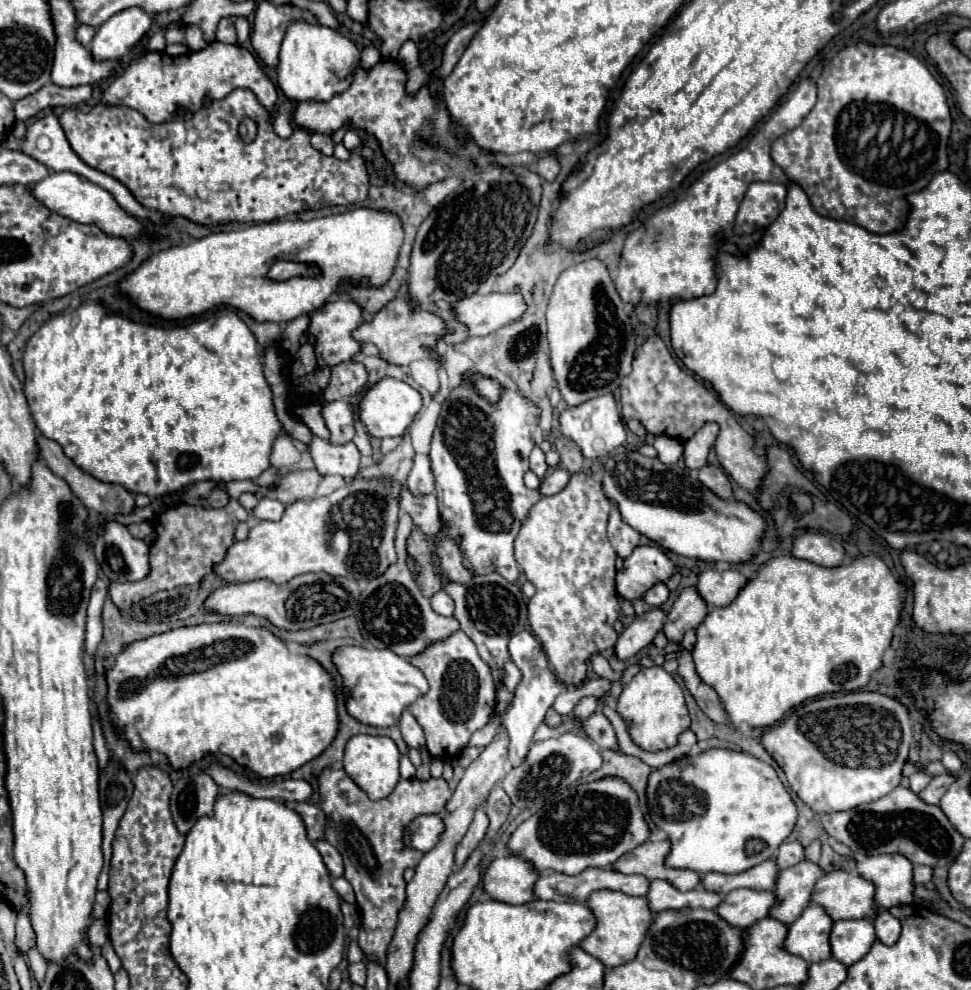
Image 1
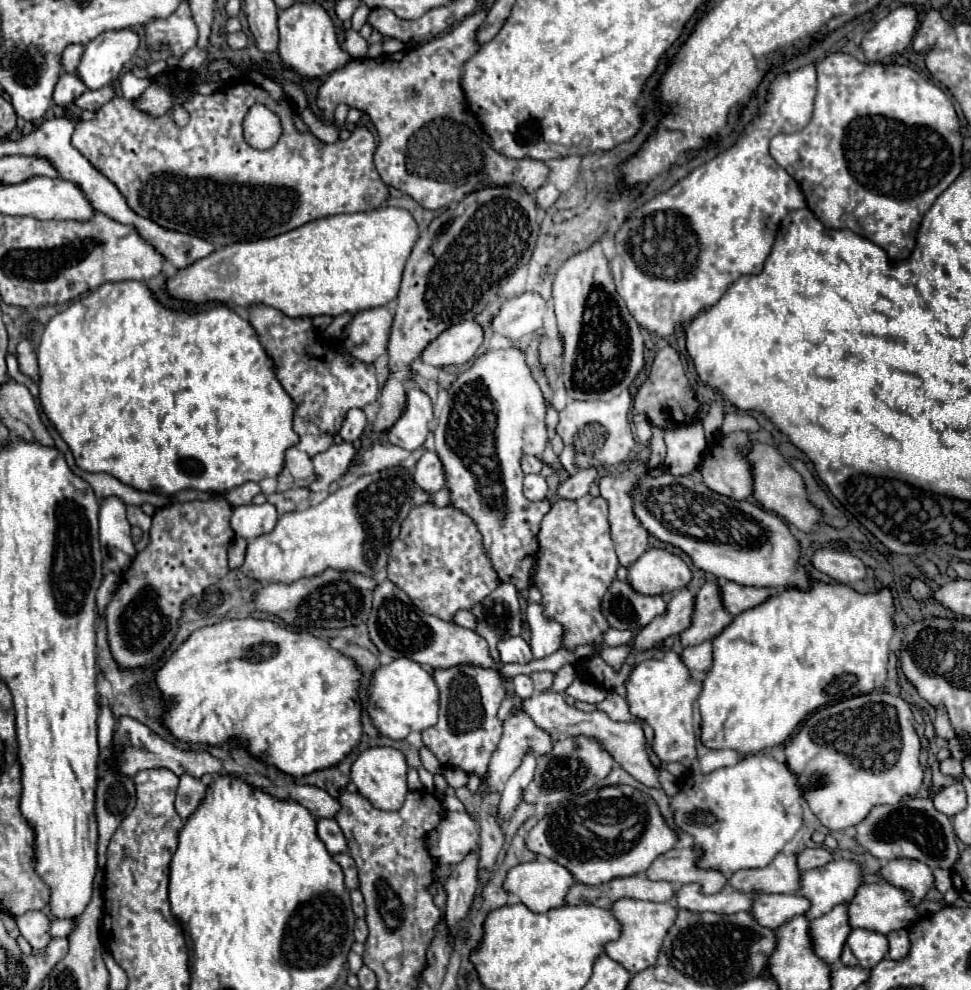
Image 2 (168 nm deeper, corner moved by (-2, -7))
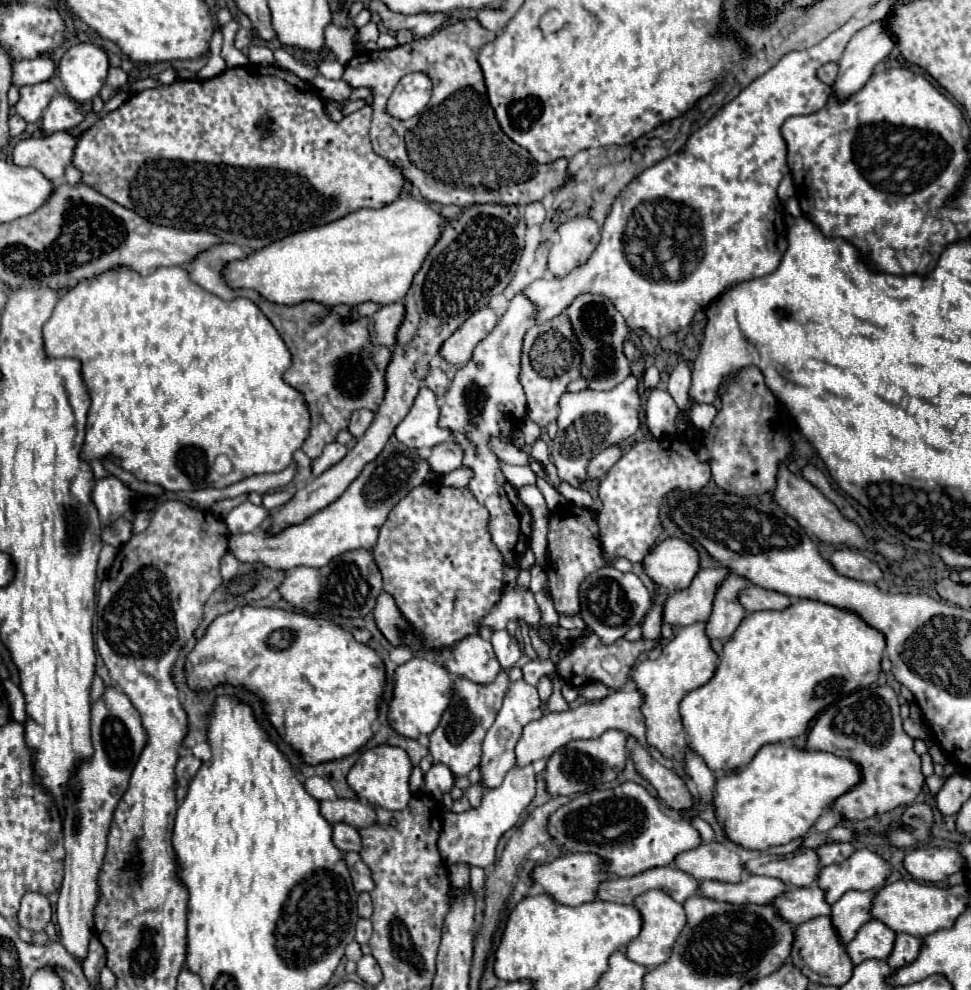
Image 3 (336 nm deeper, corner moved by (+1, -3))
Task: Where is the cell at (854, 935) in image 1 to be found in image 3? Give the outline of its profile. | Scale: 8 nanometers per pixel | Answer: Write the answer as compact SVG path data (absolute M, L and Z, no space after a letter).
M869 921L859 929L857 937L847 945L849 957L855 965L867 959L887 959L895 945L895 931L889 929L883 921Z

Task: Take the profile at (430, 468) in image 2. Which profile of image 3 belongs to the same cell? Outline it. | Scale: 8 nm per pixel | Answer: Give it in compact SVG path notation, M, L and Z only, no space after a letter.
M447 441L443 445L435 445L431 449L431 455L427 457L427 463L439 475L451 473L463 465L463 449L453 441Z

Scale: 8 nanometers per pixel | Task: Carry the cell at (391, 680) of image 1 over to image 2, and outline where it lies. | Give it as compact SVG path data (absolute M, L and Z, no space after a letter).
M406 657L376 667L368 687L368 715L372 725L390 739L406 739L410 731L428 729L438 721L438 687L432 673Z

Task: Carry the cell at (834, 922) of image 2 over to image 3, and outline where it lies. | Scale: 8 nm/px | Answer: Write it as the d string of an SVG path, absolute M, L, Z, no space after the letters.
M847 891L837 903L833 903L831 919L843 943L849 943L857 931L873 919L871 903L877 891Z

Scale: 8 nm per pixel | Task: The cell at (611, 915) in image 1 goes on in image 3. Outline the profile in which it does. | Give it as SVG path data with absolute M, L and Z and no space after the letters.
M653 889L651 893L643 893L643 897L639 897L639 901L635 901L635 907L643 915L643 929L641 929L639 937L627 945L627 957L649 969L659 967L671 957L673 945L687 923L685 909L681 903L677 903L673 897L669 897L667 893L663 893L659 889Z

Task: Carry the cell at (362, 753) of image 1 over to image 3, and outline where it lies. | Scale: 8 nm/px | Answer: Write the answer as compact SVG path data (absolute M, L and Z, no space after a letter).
M379 745L373 749L367 749L357 763L351 767L347 775L349 787L357 793L359 799L365 799L367 803L375 807L383 807L389 811L401 811L407 807L411 799L411 789L409 789L409 775L411 775L411 761L409 755L401 747L391 747L391 745Z

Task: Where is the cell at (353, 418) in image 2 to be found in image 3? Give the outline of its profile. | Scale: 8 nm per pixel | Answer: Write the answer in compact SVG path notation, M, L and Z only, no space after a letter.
M367 409L355 411L353 417L351 417L351 421L349 421L349 433L355 439L361 439L365 435L365 431L369 429L369 425L373 423L373 417L375 417L373 411L367 411Z

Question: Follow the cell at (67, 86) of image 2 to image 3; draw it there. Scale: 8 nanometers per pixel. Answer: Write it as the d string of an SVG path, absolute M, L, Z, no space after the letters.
M59 93L45 109L43 119L41 119L41 133L45 137L77 127L83 121L83 111L73 103L67 101L67 97L63 97L63 93Z

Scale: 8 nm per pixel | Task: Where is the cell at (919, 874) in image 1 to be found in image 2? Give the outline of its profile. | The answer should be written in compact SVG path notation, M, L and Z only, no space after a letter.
M936 869L934 871L934 887L944 893L952 887L952 879L950 879L950 871L948 869Z

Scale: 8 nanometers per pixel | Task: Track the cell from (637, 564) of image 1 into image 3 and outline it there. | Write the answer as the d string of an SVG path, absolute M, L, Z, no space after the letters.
M669 537L657 543L643 559L645 573L661 587L669 591L687 589L697 571L701 569L699 551L677 537Z

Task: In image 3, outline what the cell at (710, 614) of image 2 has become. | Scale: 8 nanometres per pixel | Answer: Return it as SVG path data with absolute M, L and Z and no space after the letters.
M731 575L723 585L719 585L715 601L713 601L713 613L707 619L707 635L711 639L729 639L739 623L745 619L747 611L739 603L739 593L749 585L745 577Z

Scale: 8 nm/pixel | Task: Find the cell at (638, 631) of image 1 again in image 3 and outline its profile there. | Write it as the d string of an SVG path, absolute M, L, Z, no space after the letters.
M727 567L701 569L687 589L669 595L663 609L663 621L675 627L705 621L711 615L717 587L729 577L729 573Z

